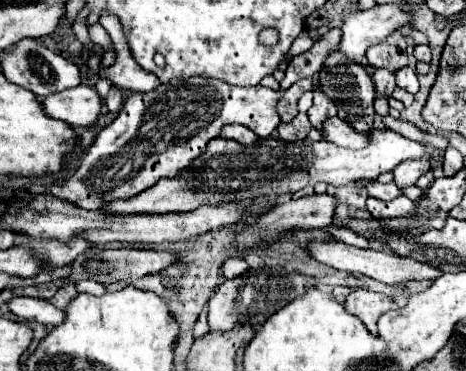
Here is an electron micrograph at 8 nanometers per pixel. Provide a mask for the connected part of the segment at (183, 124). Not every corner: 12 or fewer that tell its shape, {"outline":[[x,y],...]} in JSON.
{"outline":[[200,76],[130,94],[50,192],[80,208],[174,178],[280,92]]}

